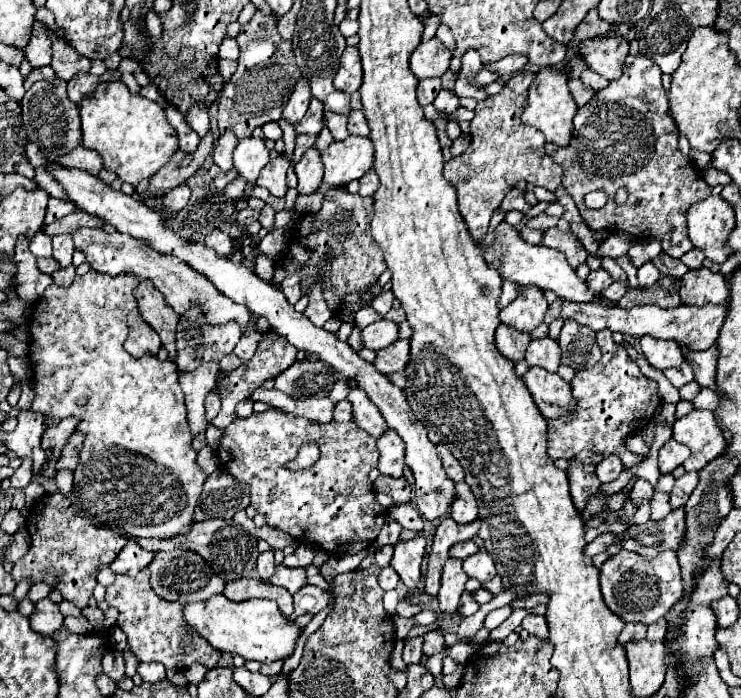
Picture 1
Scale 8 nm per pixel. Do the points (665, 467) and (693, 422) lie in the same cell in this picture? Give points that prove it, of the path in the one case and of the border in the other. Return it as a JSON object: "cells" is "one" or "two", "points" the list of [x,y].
{"cells":"two","points":[[673,438],[690,450],[690,456],[682,465]]}

